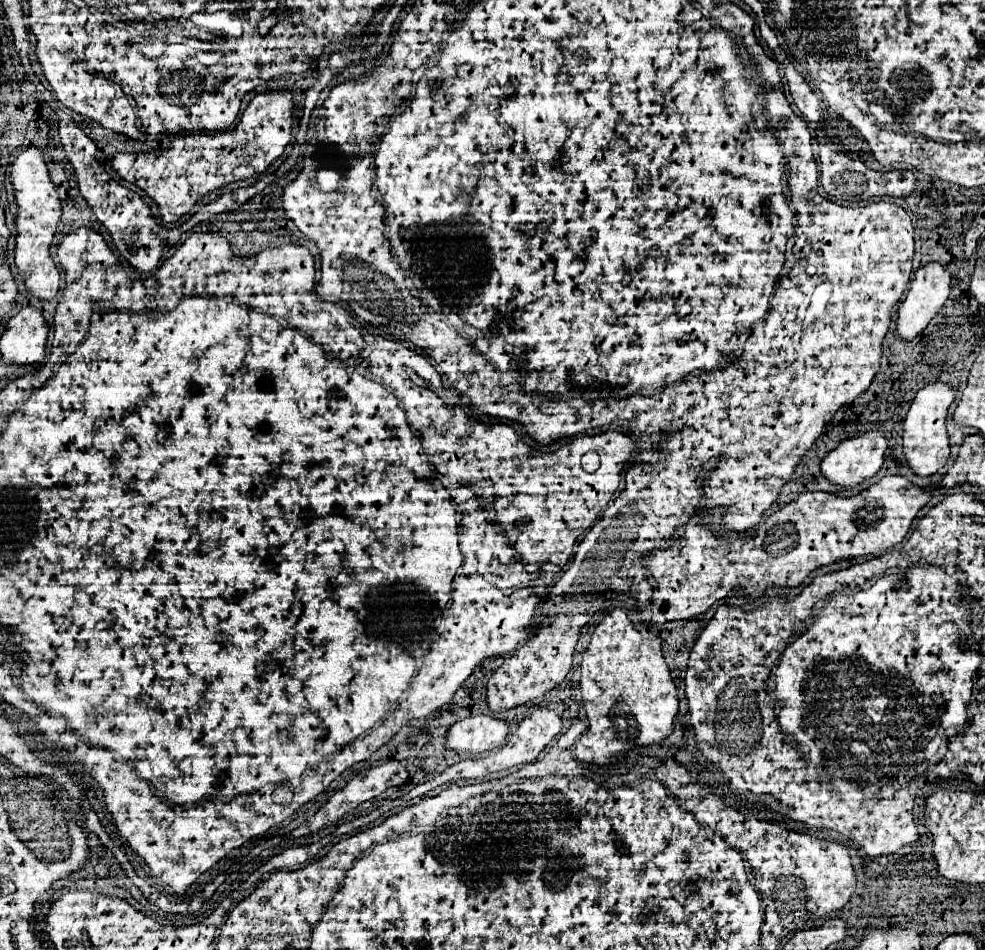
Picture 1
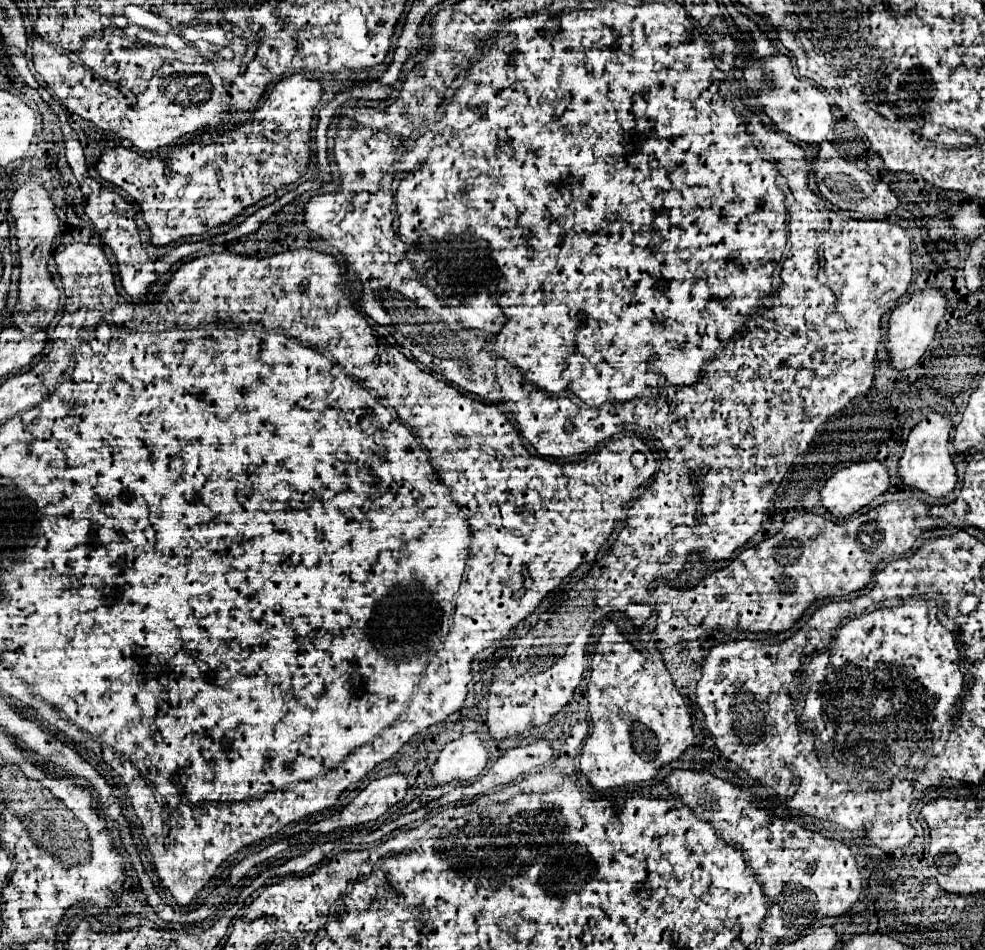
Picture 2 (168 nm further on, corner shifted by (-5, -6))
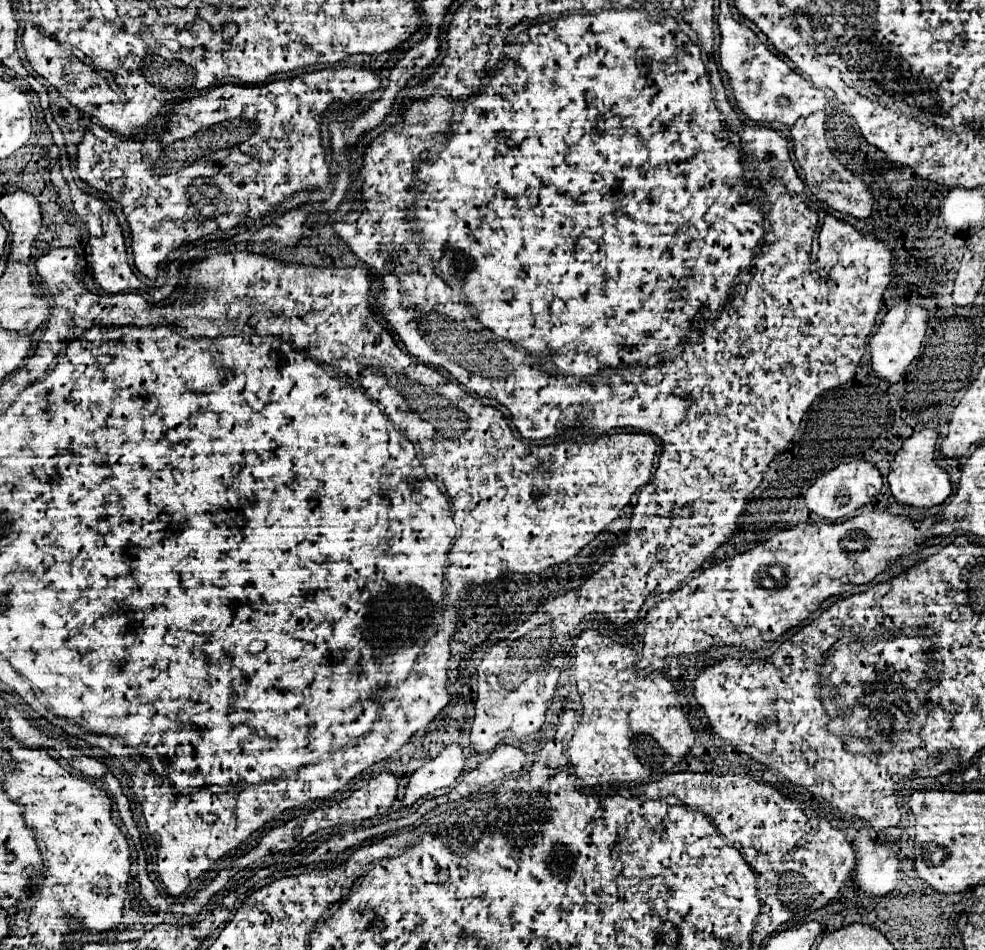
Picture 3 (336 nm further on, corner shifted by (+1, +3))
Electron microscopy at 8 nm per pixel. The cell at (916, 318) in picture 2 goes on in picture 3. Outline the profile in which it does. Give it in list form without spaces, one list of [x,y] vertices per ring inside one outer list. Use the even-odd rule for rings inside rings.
[[[909,301],[895,303],[887,311],[881,327],[877,329],[877,333],[869,341],[869,345],[871,345],[871,367],[873,367],[875,375],[881,379],[887,379],[891,383],[899,381],[903,377],[907,365],[919,355],[925,331],[927,331],[927,309],[925,307],[921,307],[917,303],[909,303]]]

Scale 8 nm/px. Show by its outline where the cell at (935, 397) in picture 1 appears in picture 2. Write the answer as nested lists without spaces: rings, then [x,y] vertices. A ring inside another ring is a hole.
[[[927,414],[925,420],[921,420],[909,434],[909,440],[905,444],[903,458],[899,460],[899,478],[905,482],[905,486],[923,490],[933,498],[943,498],[945,494],[953,492],[957,486],[957,474],[955,474],[955,464],[949,454],[949,430],[951,430],[951,420],[941,416],[941,414]]]

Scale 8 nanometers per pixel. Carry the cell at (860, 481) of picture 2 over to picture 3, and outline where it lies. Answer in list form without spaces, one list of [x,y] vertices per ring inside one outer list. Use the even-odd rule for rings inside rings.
[[[849,461],[849,463],[837,465],[833,471],[821,475],[807,489],[805,503],[819,517],[829,519],[829,521],[839,521],[839,519],[849,517],[855,509],[867,505],[875,495],[879,495],[881,485],[883,485],[883,477],[873,463],[869,463],[869,461]]]

